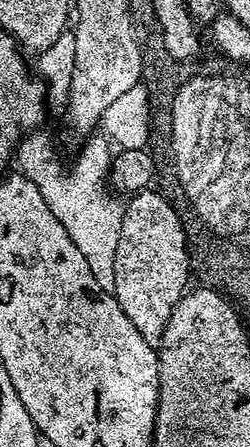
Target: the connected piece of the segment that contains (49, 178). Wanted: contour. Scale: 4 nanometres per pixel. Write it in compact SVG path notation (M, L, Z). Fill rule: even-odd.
M42 129L35 130L17 144L17 170L34 181L36 189L40 189L40 197L48 201L48 209L56 213L60 225L64 225L68 237L72 237L72 242L76 244L76 249L84 253L84 261L88 261L88 269L92 269L92 277L96 277L98 282L97 287L102 291L113 292L116 245L120 241L124 207L110 196L108 176L112 171L111 144L102 137L87 138L81 144L82 152L75 157L70 172L62 175L61 165L54 160L54 147L44 132Z

